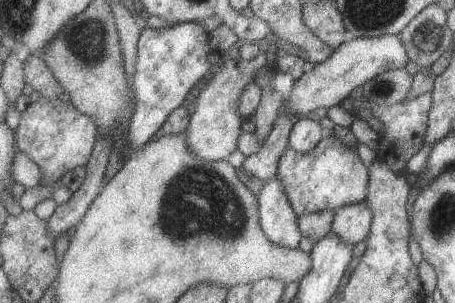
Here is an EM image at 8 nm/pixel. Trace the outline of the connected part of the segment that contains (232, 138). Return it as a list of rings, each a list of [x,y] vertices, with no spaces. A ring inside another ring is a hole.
[[[260,54],[251,61],[235,61],[224,56],[219,72],[201,90],[197,99],[195,113],[190,116],[190,124],[186,131],[186,146],[190,154],[203,161],[227,160],[238,148],[238,139],[242,134],[241,125],[245,120],[238,114],[239,96],[254,80],[259,68],[266,64],[266,54]]]

